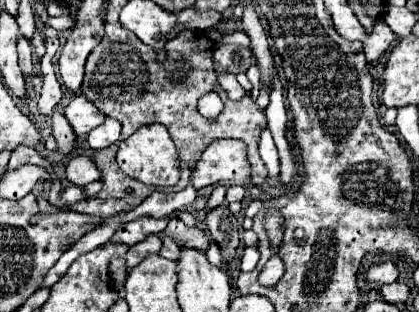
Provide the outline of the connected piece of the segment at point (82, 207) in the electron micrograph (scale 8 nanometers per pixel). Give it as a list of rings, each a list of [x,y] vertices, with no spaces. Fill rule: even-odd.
[[[107,147],[103,151],[97,151],[93,155],[93,161],[97,163],[97,167],[103,173],[103,181],[105,187],[101,189],[101,193],[95,195],[95,199],[85,201],[85,203],[77,203],[77,205],[69,205],[69,209],[73,211],[81,211],[81,213],[89,213],[89,215],[97,215],[97,217],[109,217],[121,209],[131,209],[135,205],[139,205],[151,191],[157,191],[157,187],[153,185],[145,185],[129,175],[125,175],[115,161],[115,153],[117,147]],[[131,187],[131,195],[125,193],[125,189]]]

